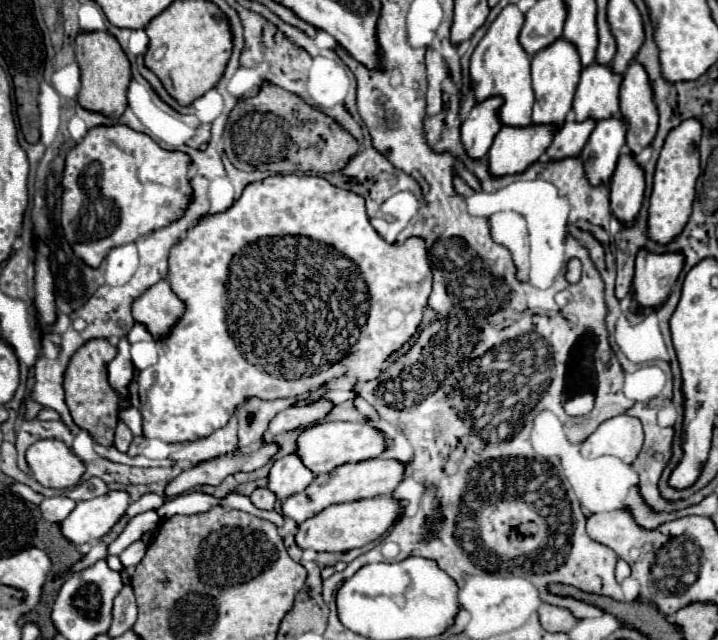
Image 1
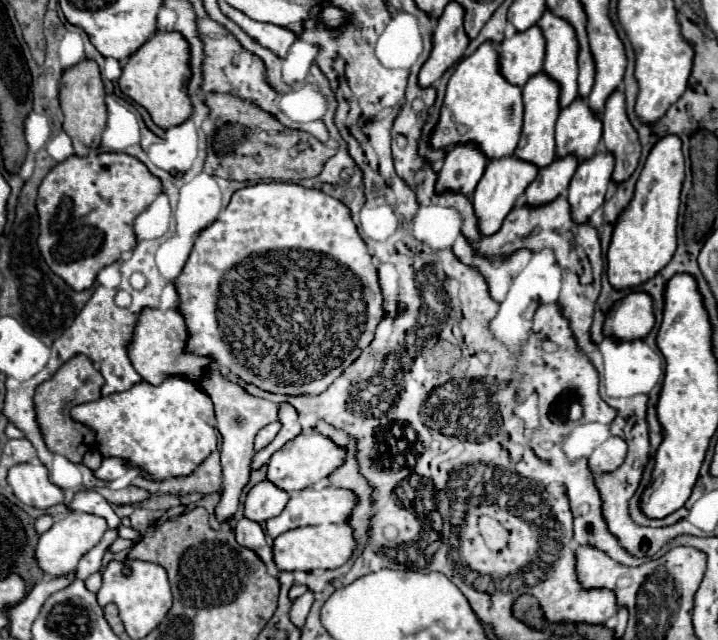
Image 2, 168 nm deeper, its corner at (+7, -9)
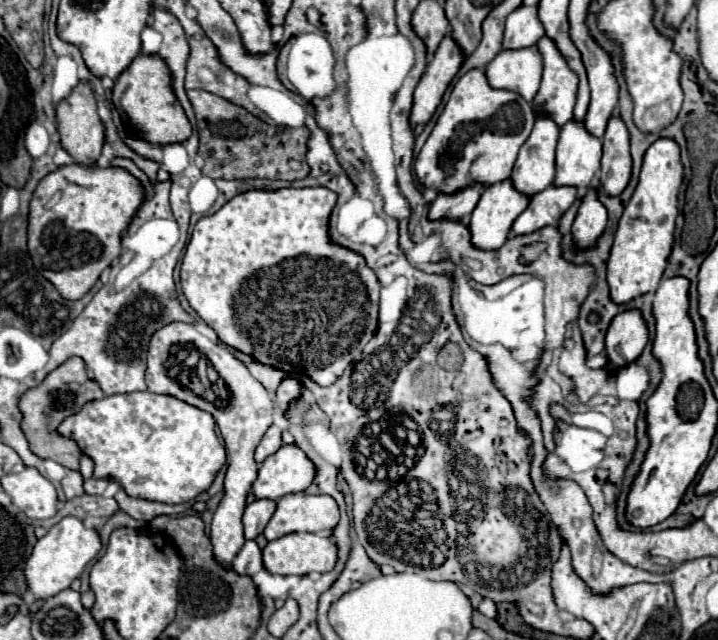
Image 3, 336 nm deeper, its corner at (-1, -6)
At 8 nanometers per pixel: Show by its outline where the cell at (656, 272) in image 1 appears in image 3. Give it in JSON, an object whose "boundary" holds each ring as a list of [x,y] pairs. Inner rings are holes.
{"boundary":[[[628,309],[618,313],[606,333],[606,353],[610,369],[632,363],[640,357],[648,343],[648,325],[640,309]]]}

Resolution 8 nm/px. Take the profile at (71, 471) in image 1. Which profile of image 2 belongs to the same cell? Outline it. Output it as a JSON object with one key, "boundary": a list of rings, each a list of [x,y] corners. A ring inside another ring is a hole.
{"boundary":[[[18,464],[10,468],[6,482],[14,496],[32,508],[46,510],[64,500],[64,492],[48,480],[48,470],[42,464]]]}

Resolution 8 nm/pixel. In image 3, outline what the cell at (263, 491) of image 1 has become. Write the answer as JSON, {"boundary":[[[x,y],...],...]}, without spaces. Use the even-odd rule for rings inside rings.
{"boundary":[[[248,539],[242,549],[238,551],[236,559],[232,561],[234,571],[238,571],[240,575],[256,575],[262,569],[262,549],[254,539]]]}

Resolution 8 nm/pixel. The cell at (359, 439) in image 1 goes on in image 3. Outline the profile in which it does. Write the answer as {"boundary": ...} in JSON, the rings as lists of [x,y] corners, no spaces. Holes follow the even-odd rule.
{"boundary":[[[282,445],[262,463],[252,493],[258,499],[280,499],[288,493],[304,491],[314,477],[314,461],[298,445]]]}

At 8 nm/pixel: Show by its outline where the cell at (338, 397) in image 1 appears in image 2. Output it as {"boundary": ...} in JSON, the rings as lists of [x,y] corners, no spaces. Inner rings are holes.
{"boundary":[[[146,308],[140,314],[128,354],[130,354],[134,370],[142,376],[144,382],[152,386],[158,386],[168,376],[182,376],[186,380],[196,382],[204,394],[210,394],[210,400],[214,402],[216,428],[222,436],[222,458],[220,458],[222,460],[222,492],[220,492],[220,502],[214,508],[214,516],[218,522],[226,524],[234,518],[240,504],[240,494],[244,492],[250,480],[250,472],[252,472],[250,464],[254,458],[254,438],[266,424],[278,420],[278,408],[274,402],[256,398],[248,394],[240,384],[230,382],[226,376],[222,376],[222,372],[214,368],[210,358],[202,358],[202,356],[186,352],[186,338],[188,338],[186,322],[178,312]]]}

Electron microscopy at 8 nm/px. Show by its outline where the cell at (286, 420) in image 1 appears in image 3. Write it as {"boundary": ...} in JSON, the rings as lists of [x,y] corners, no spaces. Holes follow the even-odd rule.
{"boundary":[[[270,425],[268,431],[264,433],[258,449],[256,449],[256,461],[262,463],[268,455],[276,453],[280,447],[282,447],[282,441],[280,441],[280,435],[282,435],[282,429],[278,425]]]}

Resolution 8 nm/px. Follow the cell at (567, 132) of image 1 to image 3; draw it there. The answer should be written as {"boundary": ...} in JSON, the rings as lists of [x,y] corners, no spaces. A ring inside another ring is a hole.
{"boundary":[[[550,185],[544,191],[532,195],[526,211],[514,221],[512,235],[536,231],[560,221],[562,213],[576,201],[576,187]]]}

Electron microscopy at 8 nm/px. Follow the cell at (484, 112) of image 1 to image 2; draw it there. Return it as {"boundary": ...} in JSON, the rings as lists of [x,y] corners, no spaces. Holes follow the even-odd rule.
{"boundary":[[[456,146],[446,154],[444,166],[438,174],[438,190],[454,190],[470,196],[486,168],[486,158],[476,146]]]}

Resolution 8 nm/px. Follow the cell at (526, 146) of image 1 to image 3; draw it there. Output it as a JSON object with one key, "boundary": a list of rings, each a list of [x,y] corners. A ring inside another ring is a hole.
{"boundary":[[[504,179],[504,181],[498,181],[490,187],[486,187],[482,191],[482,197],[476,205],[476,209],[472,211],[470,215],[470,233],[472,233],[472,239],[474,239],[474,245],[476,247],[482,247],[484,251],[490,251],[490,249],[498,249],[504,245],[504,241],[508,239],[510,235],[510,229],[512,229],[512,223],[516,221],[516,217],[528,207],[530,199],[528,195],[520,193],[512,179]]]}

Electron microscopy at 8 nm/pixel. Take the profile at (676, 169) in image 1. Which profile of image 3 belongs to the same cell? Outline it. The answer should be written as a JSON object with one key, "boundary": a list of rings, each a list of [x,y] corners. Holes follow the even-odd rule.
{"boundary":[[[674,139],[654,141],[644,155],[640,183],[620,217],[608,259],[608,285],[614,303],[628,303],[630,299],[640,297],[658,287],[674,247],[678,193],[682,179],[684,179],[684,167],[682,167],[678,143]]]}

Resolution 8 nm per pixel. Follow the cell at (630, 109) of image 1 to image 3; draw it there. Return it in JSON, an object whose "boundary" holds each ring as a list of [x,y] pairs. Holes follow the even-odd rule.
{"boundary":[[[618,113],[608,121],[606,133],[602,137],[602,175],[600,183],[610,195],[620,195],[632,177],[632,157],[630,157],[630,133],[626,123]]]}

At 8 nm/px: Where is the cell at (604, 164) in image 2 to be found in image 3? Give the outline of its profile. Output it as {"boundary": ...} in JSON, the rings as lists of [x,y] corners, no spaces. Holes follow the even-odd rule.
{"boundary":[[[588,185],[580,201],[572,235],[578,247],[590,247],[606,227],[606,207],[598,199],[598,185]]]}

